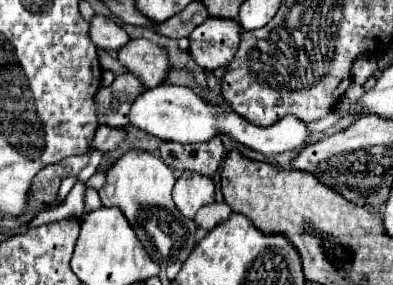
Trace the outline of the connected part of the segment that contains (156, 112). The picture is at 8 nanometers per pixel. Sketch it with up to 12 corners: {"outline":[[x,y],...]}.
{"outline":[[160,84],[132,104],[130,124],[156,138],[204,142],[226,132],[266,156],[308,146],[308,124],[270,128]]}

